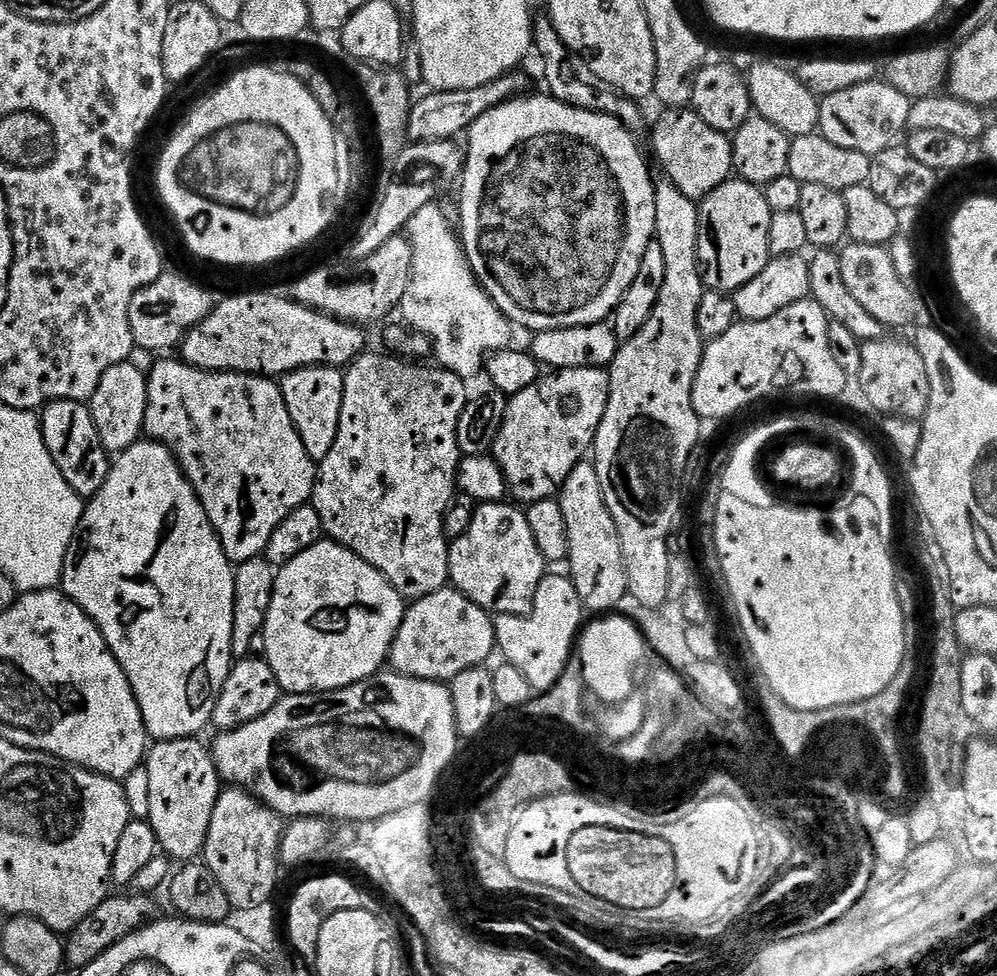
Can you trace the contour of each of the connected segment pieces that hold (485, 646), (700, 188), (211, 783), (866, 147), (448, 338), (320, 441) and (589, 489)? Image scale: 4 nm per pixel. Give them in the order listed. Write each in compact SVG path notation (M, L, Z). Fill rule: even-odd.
M446 586L407 605L392 643L390 668L401 676L450 682L466 670L487 665L496 651L493 617L456 588Z
M674 108L661 111L660 121L652 132L652 148L656 151L656 160L664 167L667 179L686 198L701 201L704 197L726 183L733 175L732 142L725 133L710 130L698 114L688 108Z
M200 738L153 743L146 753L147 768L146 819L154 830L159 851L173 861L195 861L204 851L210 818L222 791L220 771L212 761L209 745L203 744Z
M873 82L850 86L839 94L830 94L820 100L821 136L830 138L834 146L843 146L845 150L862 150L862 154L873 157L882 150L893 147L896 140L905 135L912 101L906 98L894 86L887 82Z
M433 202L422 206L414 218L410 218L406 229L410 241L410 275L403 285L404 297L400 300L400 308L404 311L403 323L410 329L422 333L432 341L432 351L439 367L461 378L476 376L485 371L486 361L493 352L502 352L509 347L512 340L514 325L508 317L498 310L480 285L472 268L468 264L468 256L464 253L464 245L459 235L454 231L454 224L448 218L445 209L439 203Z
M336 366L299 368L283 377L279 386L286 410L290 410L290 418L302 438L302 446L306 446L306 454L310 454L314 462L324 460L334 446L334 438L338 438L338 422L344 397L344 372Z
M582 462L566 478L558 493L562 506L562 518L566 518L568 535L567 571L572 585L578 590L578 598L589 613L611 613L628 596L628 579L624 573L624 559L614 518L604 501L602 486L598 482L596 464Z

